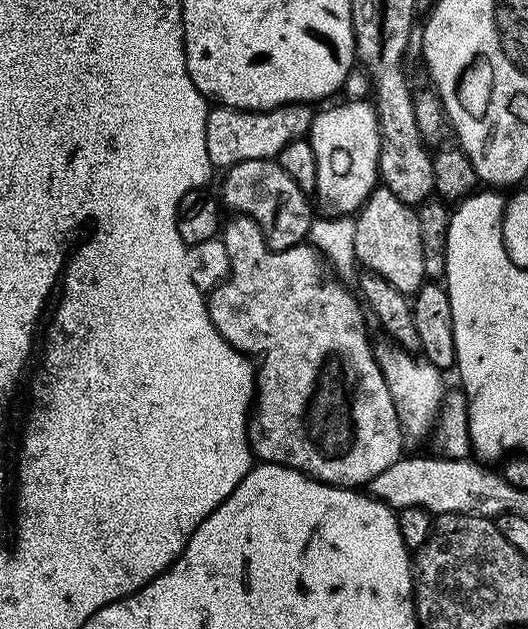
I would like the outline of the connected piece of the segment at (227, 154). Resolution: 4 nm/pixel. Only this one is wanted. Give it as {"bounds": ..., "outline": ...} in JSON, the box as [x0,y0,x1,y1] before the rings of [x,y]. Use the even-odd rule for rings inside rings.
{"bounds":[206,104,314,168],"outline":[[[308,104],[275,106],[272,110],[234,110],[217,105],[206,120],[206,148],[213,167],[227,168],[242,160],[279,159],[282,148],[301,141],[312,126],[314,110]]]}

